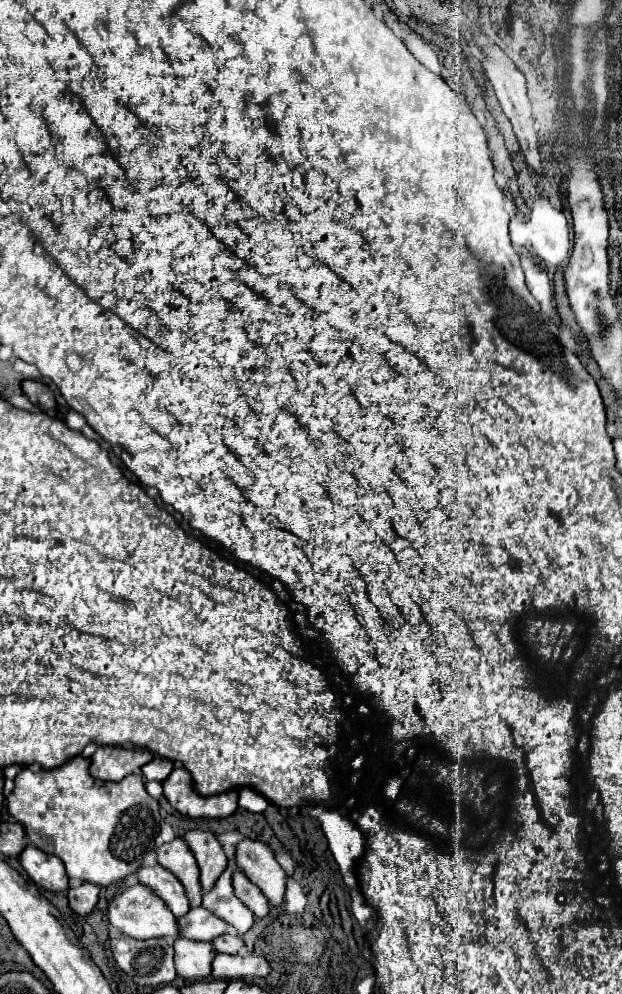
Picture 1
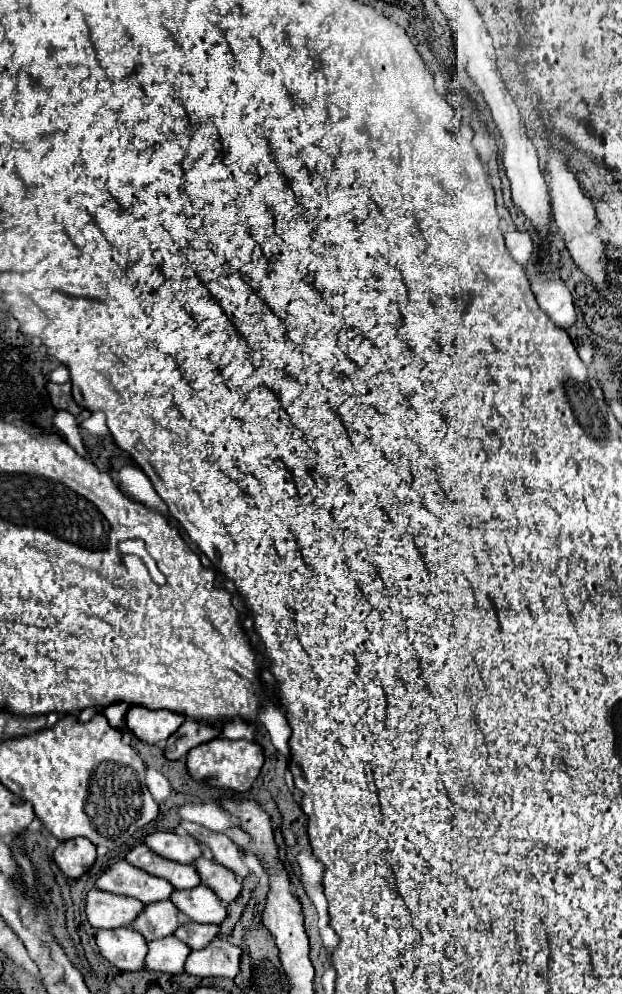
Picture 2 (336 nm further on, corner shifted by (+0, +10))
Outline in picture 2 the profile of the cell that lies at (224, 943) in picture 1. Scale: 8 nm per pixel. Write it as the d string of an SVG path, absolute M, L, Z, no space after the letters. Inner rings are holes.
M184 923L180 925L174 935L184 941L192 949L204 949L212 939L218 937L218 925L202 925L202 923Z

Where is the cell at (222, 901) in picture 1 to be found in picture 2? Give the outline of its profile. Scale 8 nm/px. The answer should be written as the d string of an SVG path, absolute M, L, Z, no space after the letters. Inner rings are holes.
M204 883L188 891L174 891L170 901L176 903L180 913L188 915L196 923L220 925L228 917L226 905L220 903L220 897Z

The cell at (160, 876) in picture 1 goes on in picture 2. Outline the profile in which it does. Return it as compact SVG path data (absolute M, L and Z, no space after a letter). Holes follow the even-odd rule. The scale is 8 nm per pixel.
M116 861L108 871L100 875L96 887L116 895L128 895L140 899L142 903L156 903L162 899L170 899L174 887L156 875L148 875L126 861Z

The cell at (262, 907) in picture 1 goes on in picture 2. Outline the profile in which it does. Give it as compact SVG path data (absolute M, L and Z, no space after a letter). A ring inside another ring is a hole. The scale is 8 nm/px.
M200 857L196 861L196 869L200 873L202 883L206 883L210 889L214 889L226 905L240 897L242 885L236 879L234 871L228 871L226 867L220 867L214 859L204 859L204 857Z

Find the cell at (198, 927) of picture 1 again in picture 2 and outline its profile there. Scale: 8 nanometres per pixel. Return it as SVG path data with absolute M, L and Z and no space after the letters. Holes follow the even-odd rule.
M168 899L146 905L146 909L134 921L134 929L140 931L146 941L172 935L176 927L180 927L180 911L176 911L176 905Z

